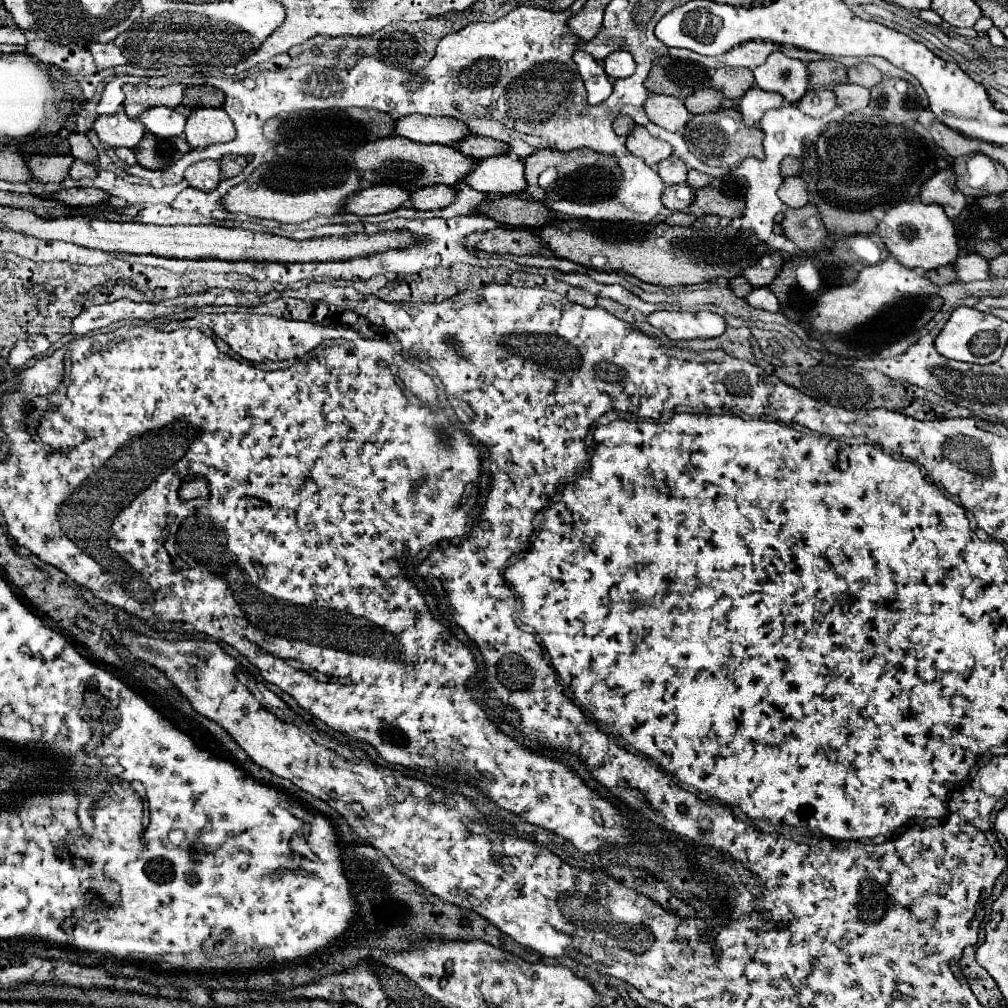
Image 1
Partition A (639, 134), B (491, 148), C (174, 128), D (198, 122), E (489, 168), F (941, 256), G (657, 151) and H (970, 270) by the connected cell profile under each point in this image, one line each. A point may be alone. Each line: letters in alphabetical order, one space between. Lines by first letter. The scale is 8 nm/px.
A G
B
C
D
E
F
H

